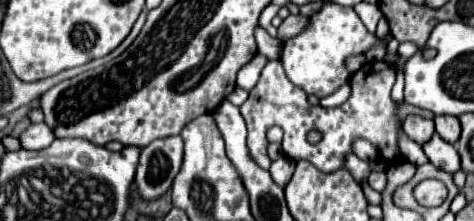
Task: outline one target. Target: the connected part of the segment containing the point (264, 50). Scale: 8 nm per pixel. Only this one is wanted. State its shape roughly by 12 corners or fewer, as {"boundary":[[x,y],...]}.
{"boundary":[[260,25],[254,29],[258,51],[278,59],[282,43]]}

